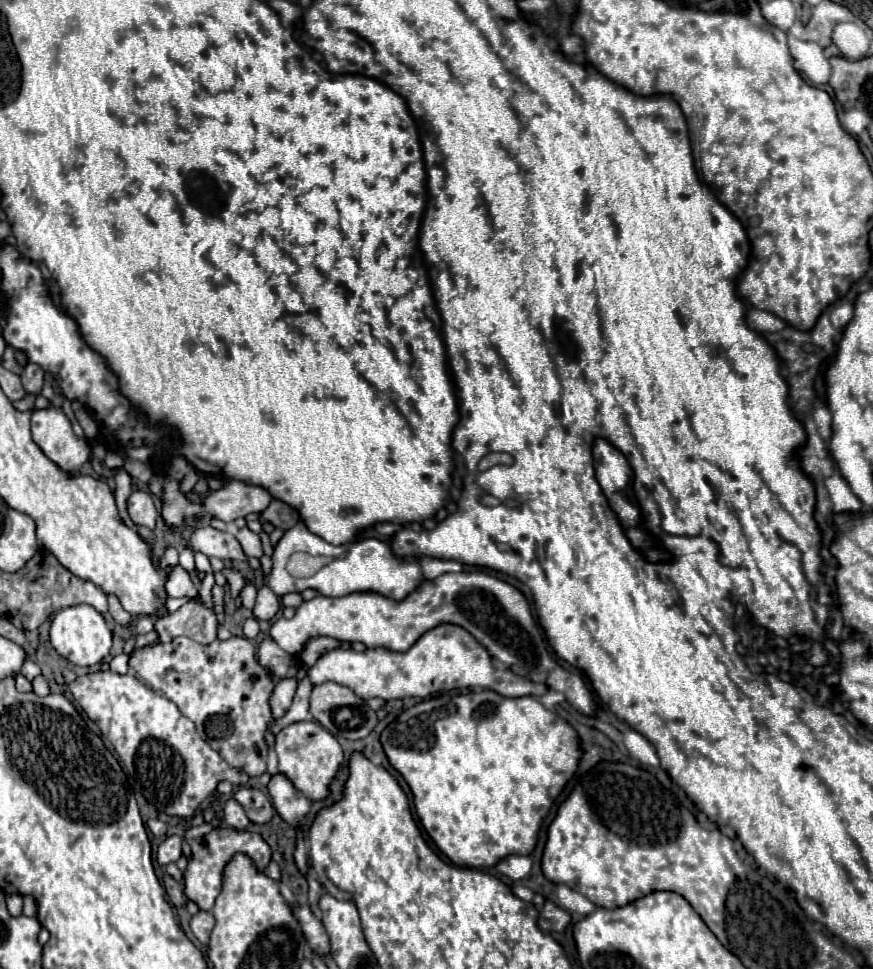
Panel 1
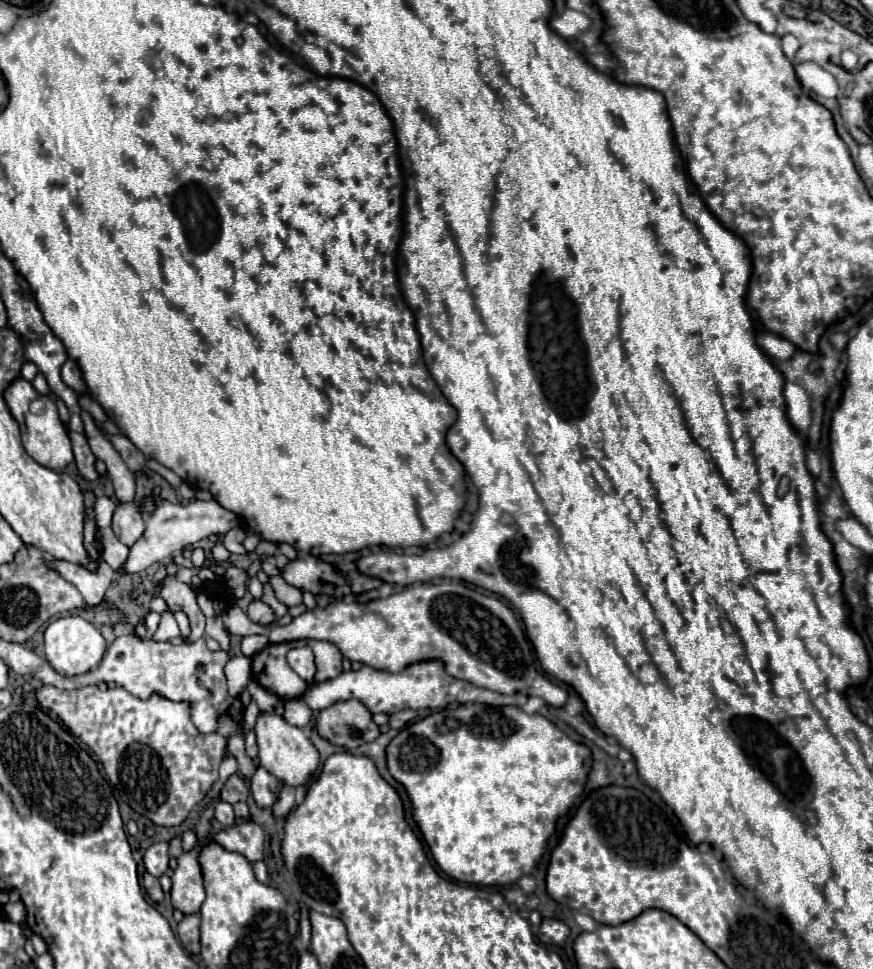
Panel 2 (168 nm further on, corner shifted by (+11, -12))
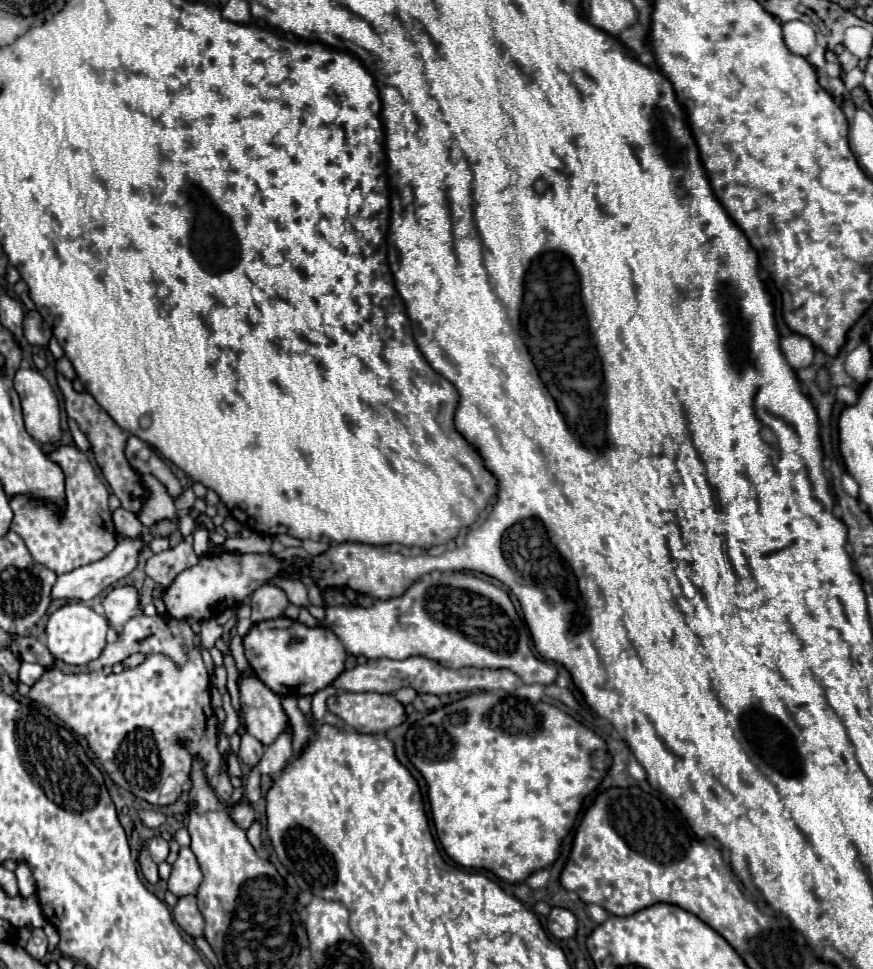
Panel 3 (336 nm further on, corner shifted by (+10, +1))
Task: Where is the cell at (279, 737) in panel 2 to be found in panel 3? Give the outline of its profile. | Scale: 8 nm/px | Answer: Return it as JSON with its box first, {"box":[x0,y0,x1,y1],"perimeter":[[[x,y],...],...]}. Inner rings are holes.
{"box":[238,676,292,746],"perimeter":[[[240,676],[238,686],[248,734],[252,734],[264,746],[270,746],[280,734],[292,732],[292,724],[280,704],[278,694],[270,692],[270,688],[266,688],[258,678]]]}

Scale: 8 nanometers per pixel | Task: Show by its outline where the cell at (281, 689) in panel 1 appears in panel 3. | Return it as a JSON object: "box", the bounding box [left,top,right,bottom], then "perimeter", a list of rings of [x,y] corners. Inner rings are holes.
{"box":[238,734,264,766],"perimeter":[[[244,734],[244,736],[242,736],[242,744],[240,744],[240,754],[238,754],[238,758],[240,758],[242,762],[246,762],[248,766],[256,766],[256,764],[260,762],[262,754],[264,754],[264,746],[262,746],[258,740],[254,740],[254,736]]]}

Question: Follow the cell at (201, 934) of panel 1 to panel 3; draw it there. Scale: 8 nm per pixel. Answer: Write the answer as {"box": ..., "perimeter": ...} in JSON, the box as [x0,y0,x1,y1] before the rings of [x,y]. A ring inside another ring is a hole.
{"box":[174,896,204,938],"perimeter":[[[182,896],[178,900],[178,904],[174,906],[174,920],[178,922],[178,926],[188,932],[192,938],[200,938],[204,936],[204,918],[198,910],[198,902],[196,896]]]}

